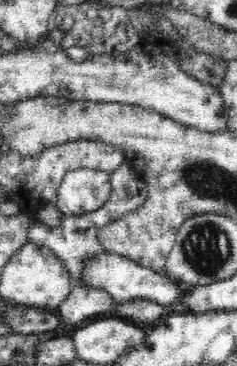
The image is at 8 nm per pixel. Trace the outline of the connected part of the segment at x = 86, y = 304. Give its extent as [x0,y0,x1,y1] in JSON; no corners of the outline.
[56,287,114,325]

